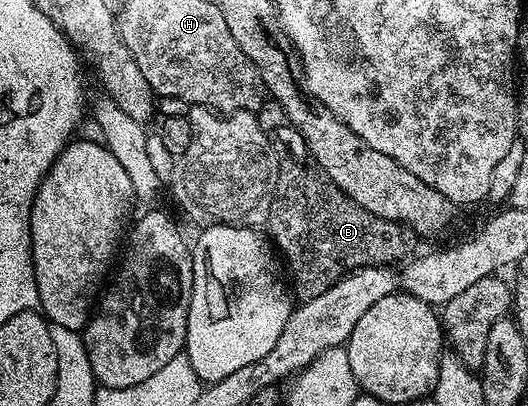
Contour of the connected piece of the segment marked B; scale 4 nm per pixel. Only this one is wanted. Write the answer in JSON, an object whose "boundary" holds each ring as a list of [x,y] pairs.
{"boundary":[[[294,150],[284,154],[268,223],[268,234],[277,253],[286,257],[293,293],[297,297],[299,294],[302,302],[320,296],[320,292],[328,292],[332,284],[351,270],[362,266],[389,267],[394,264],[390,262],[401,263],[415,253],[416,235],[409,226],[384,220],[360,208],[356,200],[332,184],[327,174],[306,162],[301,162]]]}

